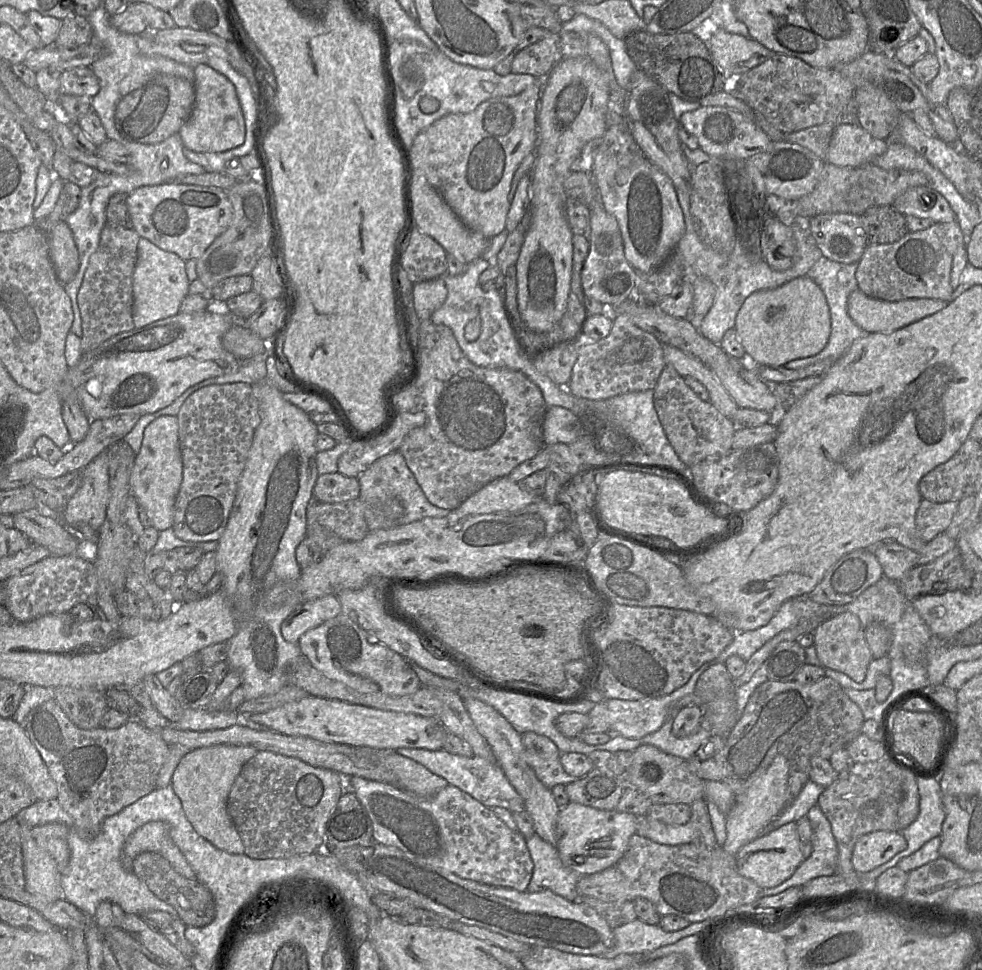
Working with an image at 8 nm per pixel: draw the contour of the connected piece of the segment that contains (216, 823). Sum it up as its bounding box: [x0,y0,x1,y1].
[171,745,257,854]

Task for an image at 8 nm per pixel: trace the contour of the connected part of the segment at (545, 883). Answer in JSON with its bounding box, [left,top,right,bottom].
[526,833,579,902]

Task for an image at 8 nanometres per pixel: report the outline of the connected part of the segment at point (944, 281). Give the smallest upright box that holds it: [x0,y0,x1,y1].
[858,221,964,302]

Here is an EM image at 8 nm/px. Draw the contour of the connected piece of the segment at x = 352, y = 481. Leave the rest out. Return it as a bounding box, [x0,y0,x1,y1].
[313,472,360,503]

